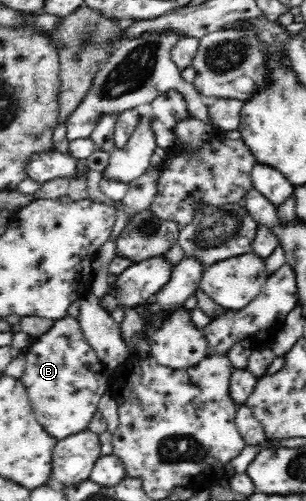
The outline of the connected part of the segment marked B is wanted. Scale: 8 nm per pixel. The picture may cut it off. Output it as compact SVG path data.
M67 315L55 320L54 325L29 347L25 357L25 369L21 380L26 388L34 415L42 428L56 441L62 441L69 435L86 430L94 413L97 412L100 398L108 392L110 378L106 365L98 359L96 352L86 343L76 317L71 318Z

